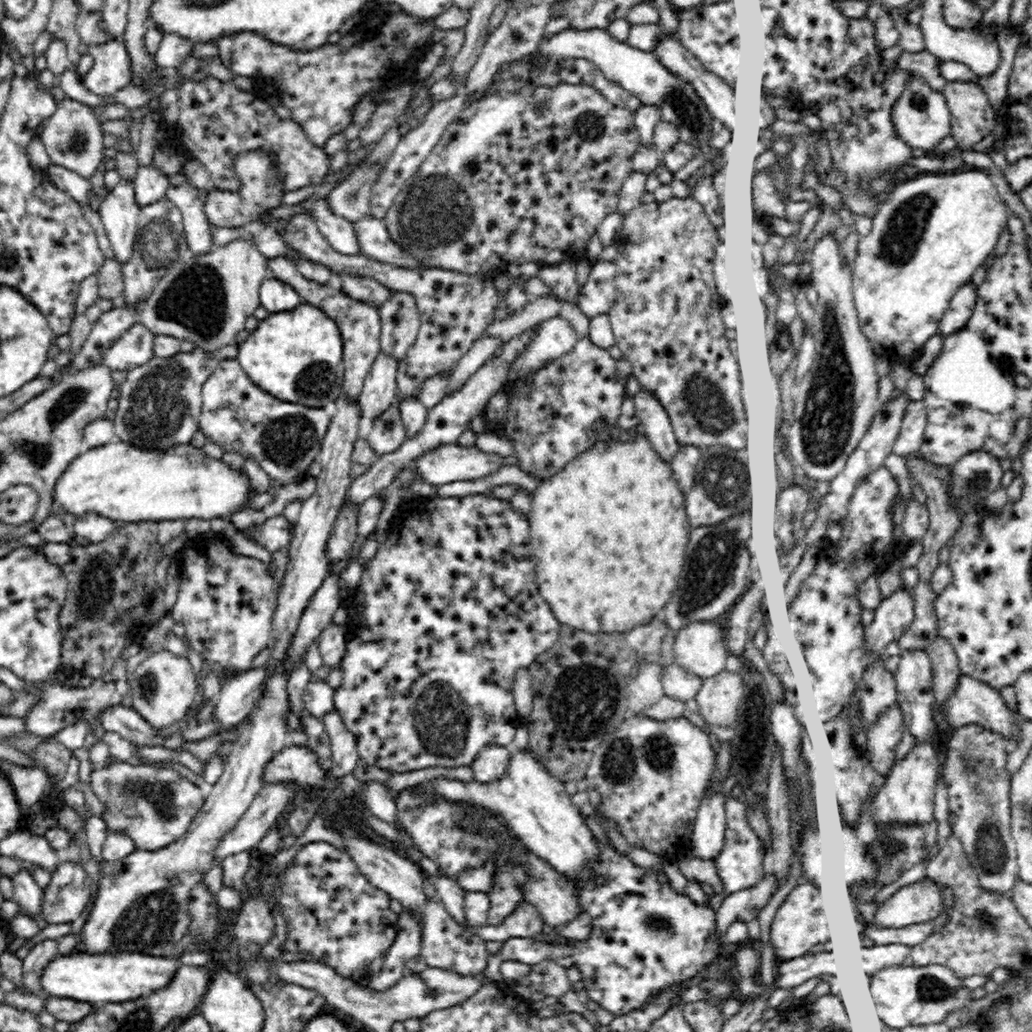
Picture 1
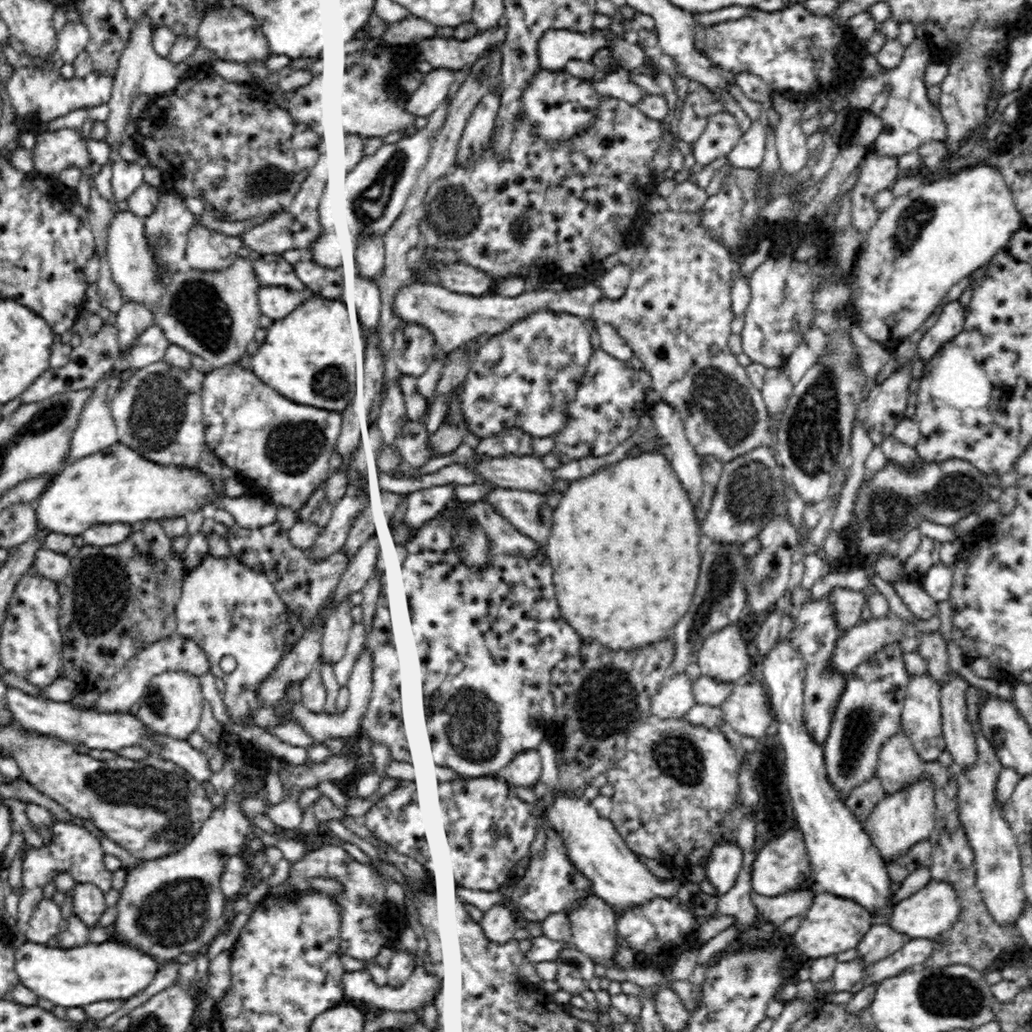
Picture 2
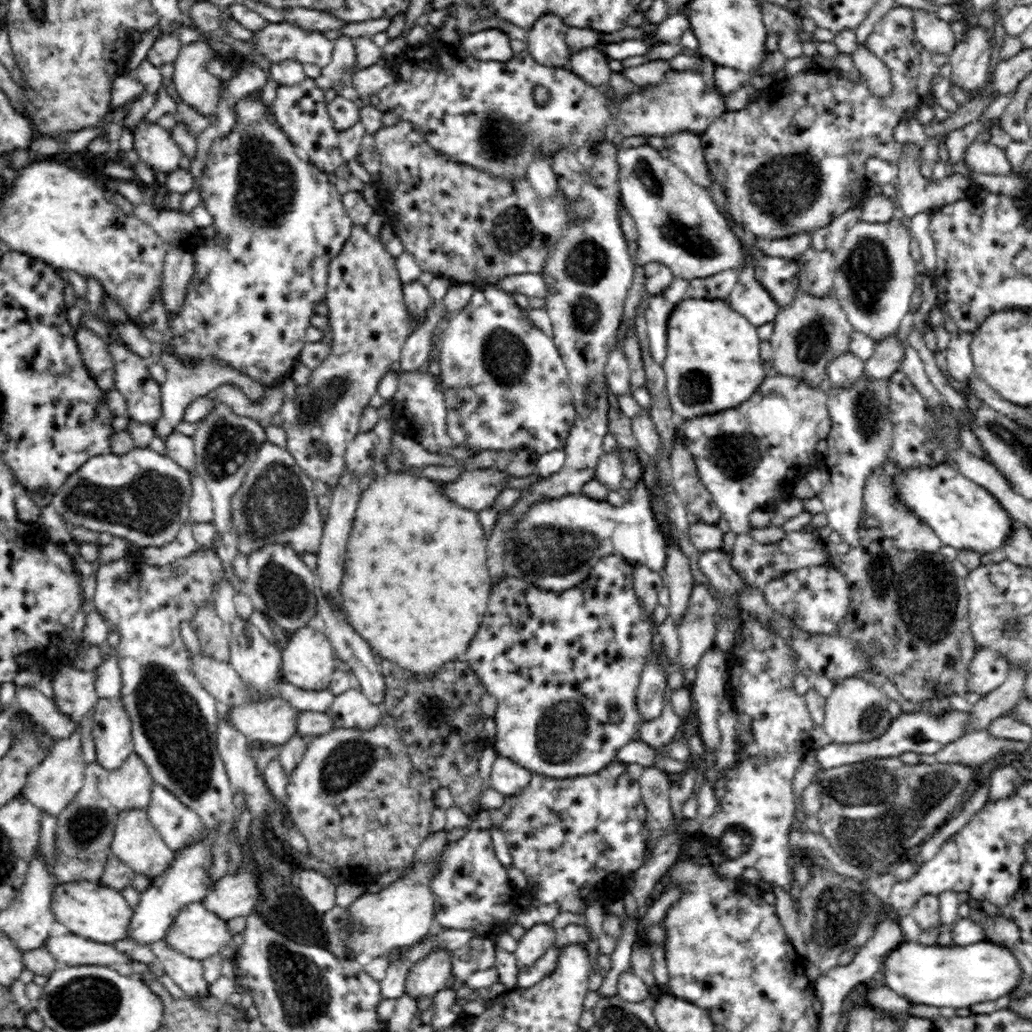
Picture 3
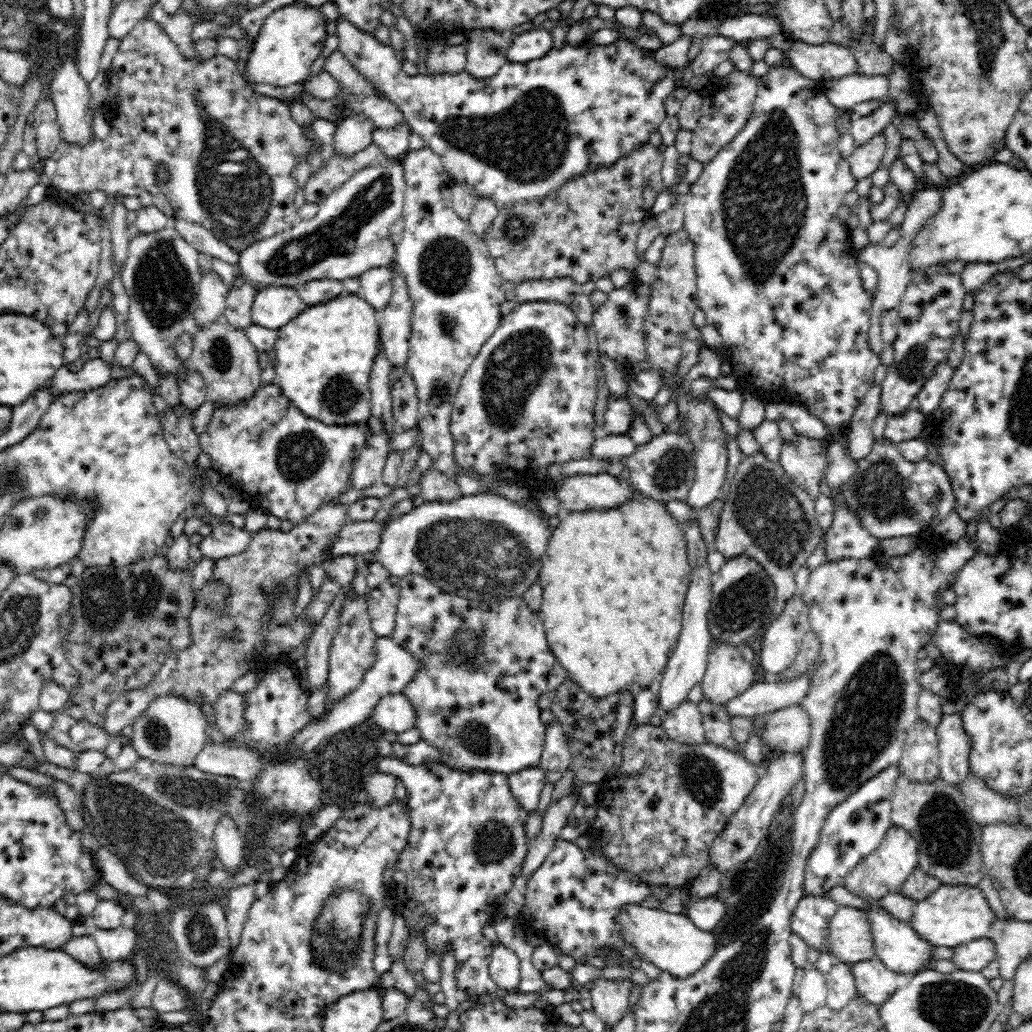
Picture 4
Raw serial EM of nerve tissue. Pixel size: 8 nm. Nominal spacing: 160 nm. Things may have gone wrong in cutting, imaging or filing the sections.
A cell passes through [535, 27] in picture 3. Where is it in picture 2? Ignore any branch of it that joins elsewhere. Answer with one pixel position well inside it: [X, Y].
[489, 6]

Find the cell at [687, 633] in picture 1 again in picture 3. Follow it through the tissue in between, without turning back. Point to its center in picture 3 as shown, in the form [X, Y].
[308, 662]

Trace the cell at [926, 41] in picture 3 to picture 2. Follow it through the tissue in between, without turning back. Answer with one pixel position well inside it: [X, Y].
[71, 41]

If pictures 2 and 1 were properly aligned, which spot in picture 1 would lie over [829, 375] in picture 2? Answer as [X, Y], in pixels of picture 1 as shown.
[838, 375]

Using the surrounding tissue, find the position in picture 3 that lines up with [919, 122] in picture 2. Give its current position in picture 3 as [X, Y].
[123, 123]

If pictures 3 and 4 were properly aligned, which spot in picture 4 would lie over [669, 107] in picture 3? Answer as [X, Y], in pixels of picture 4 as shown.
[362, 107]

